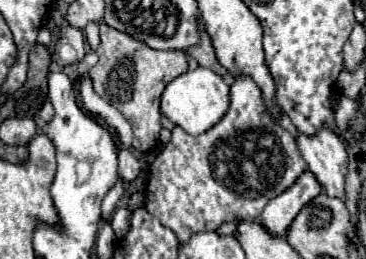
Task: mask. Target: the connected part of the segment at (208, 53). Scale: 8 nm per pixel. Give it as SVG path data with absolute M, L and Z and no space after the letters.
M199 24L199 30L201 30L201 42L199 42L199 46L191 48L191 52L187 52L189 58L195 58L195 60L199 62L199 66L205 66L205 68L217 72L219 76L223 76L223 80L225 80L227 84L231 84L233 76L219 64L219 60L217 60L217 56L215 56L215 50L213 50L213 44L211 44L211 38L209 38L209 34L205 32L205 26Z

